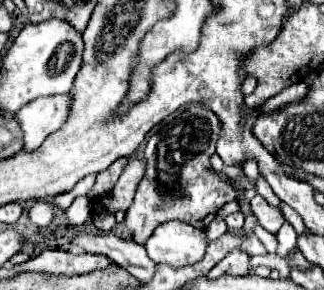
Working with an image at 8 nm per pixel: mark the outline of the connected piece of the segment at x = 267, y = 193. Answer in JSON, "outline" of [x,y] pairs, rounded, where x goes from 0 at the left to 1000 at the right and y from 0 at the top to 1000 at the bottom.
{"outline":[[[799,607],[796,628],[790,628],[790,662],[796,662],[833,710],[858,710],[858,703],[867,700],[864,683],[846,676],[843,655],[821,634],[812,607]]]}

